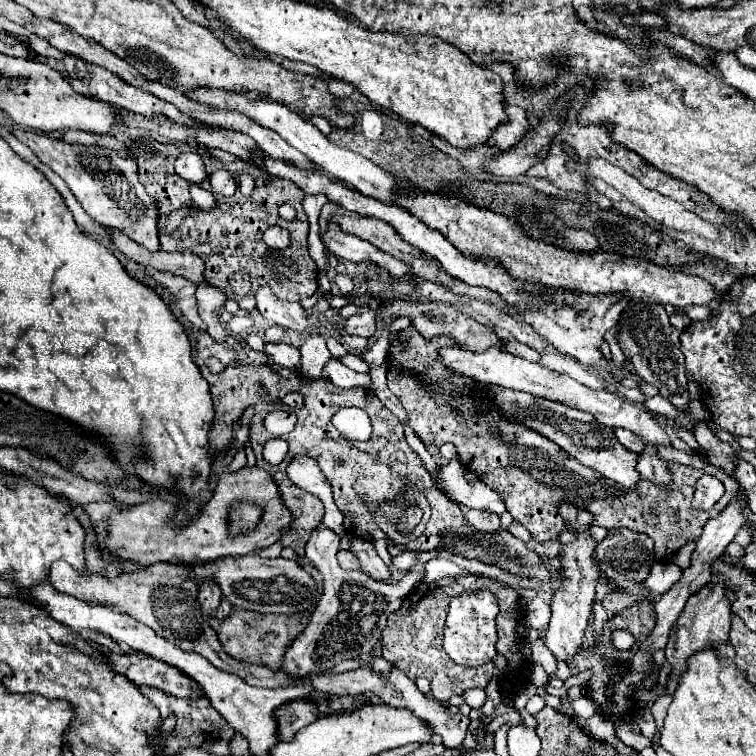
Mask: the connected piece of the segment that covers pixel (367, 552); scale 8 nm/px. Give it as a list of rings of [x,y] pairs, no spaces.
[[[353,538],[351,552],[359,558],[363,570],[365,570],[369,576],[373,576],[373,578],[379,580],[379,582],[389,582],[389,580],[391,580],[389,566],[379,558],[379,554],[375,552],[373,542],[361,540],[361,538]]]

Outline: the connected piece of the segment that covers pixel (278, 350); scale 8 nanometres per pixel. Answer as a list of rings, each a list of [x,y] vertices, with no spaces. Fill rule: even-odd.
[[[265,344],[265,352],[281,366],[285,368],[295,368],[295,370],[301,370],[301,354],[299,354],[299,348],[293,346],[293,344]]]

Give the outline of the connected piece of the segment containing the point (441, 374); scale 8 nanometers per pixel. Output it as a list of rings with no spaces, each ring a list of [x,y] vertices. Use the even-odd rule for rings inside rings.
[[[413,326],[401,330],[399,334],[401,334],[399,340],[405,342],[405,346],[403,348],[397,344],[389,346],[387,386],[407,410],[409,426],[417,432],[417,436],[423,440],[425,446],[441,446],[445,442],[455,444],[461,464],[467,470],[475,472],[479,480],[483,480],[501,494],[511,516],[531,532],[535,542],[553,540],[561,530],[565,530],[561,516],[557,516],[557,504],[569,502],[589,510],[595,516],[595,526],[629,528],[635,532],[645,532],[655,540],[659,548],[657,560],[663,560],[673,556],[687,542],[695,542],[697,536],[701,536],[703,524],[717,517],[739,490],[737,481],[723,474],[719,468],[713,468],[711,464],[707,464],[701,470],[681,464],[669,464],[673,472],[673,484],[669,486],[669,490],[657,488],[653,482],[643,478],[633,492],[625,492],[625,488],[617,488],[617,484],[605,480],[599,472],[577,462],[573,456],[563,452],[549,438],[497,412],[497,408],[493,408],[489,400],[477,404],[475,422],[465,424],[457,406],[449,402],[435,402],[433,398],[435,390],[441,390],[441,394],[445,396],[459,398],[463,394],[473,394],[473,388],[477,388],[477,396],[481,396],[483,400],[485,396],[489,396],[485,388],[479,388],[477,380],[451,372],[451,368],[441,364],[443,362],[439,358],[441,348],[449,348],[449,346],[463,348],[463,346],[457,344],[451,336],[435,336],[431,340],[425,340]],[[417,378],[431,384],[433,390],[421,386]],[[703,474],[717,476],[725,486],[724,495],[711,510],[697,510],[691,505],[695,484]]]

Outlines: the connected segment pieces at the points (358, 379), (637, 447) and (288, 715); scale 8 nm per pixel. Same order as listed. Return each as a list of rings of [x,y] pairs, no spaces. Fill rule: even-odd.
[[[331,359],[325,365],[322,371],[322,377],[331,380],[335,386],[371,386],[369,374],[357,374],[343,366],[339,360]]]
[[[615,428],[615,436],[617,436],[617,440],[621,440],[621,444],[623,444],[627,450],[631,450],[631,452],[641,454],[641,452],[645,450],[645,442],[643,442],[637,434],[633,434],[633,432],[629,432],[629,430]]]
[[[293,700],[287,704],[281,704],[275,710],[277,720],[277,734],[281,740],[291,740],[291,736],[301,730],[301,726],[307,726],[317,720],[317,704],[313,700]]]

